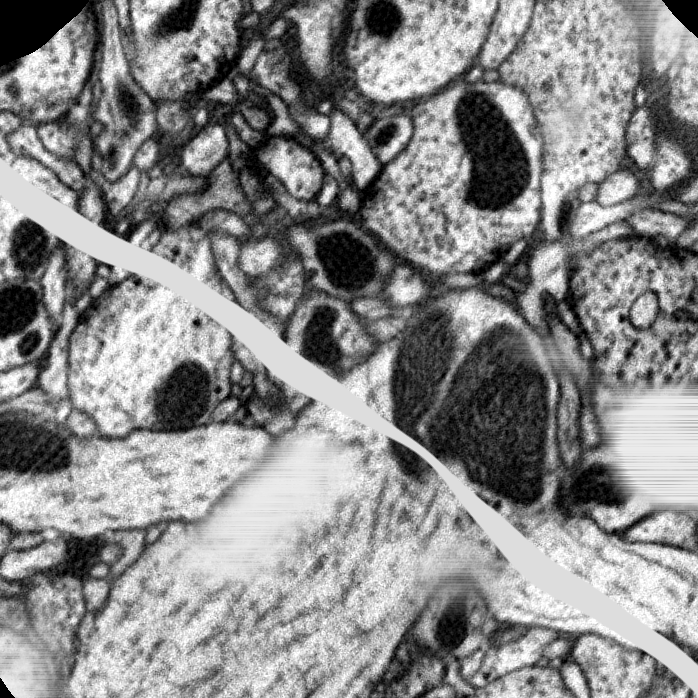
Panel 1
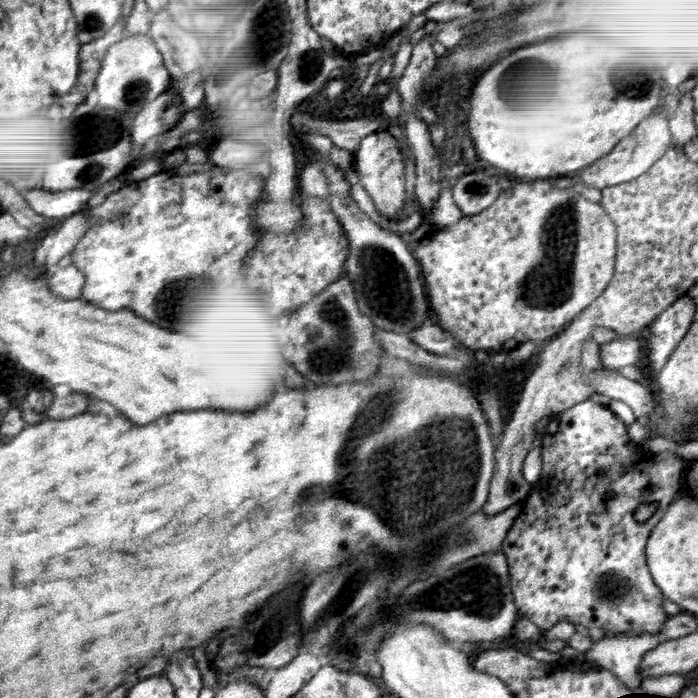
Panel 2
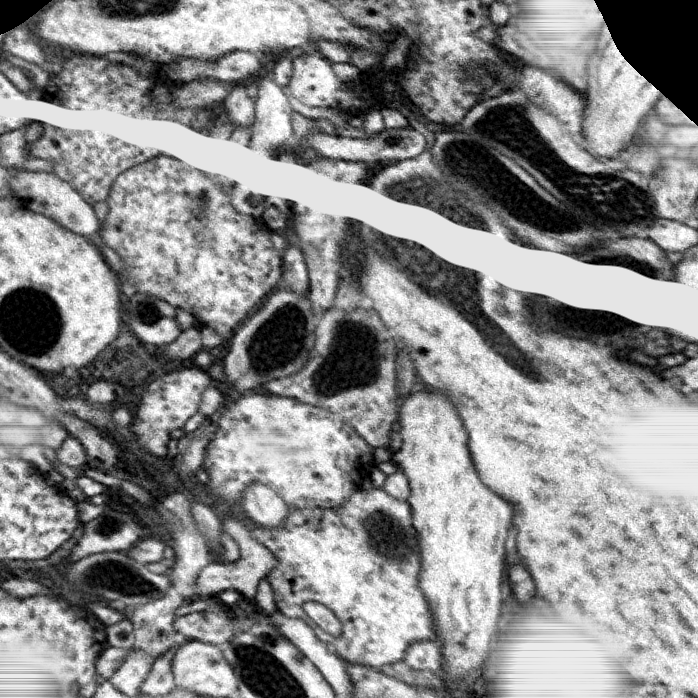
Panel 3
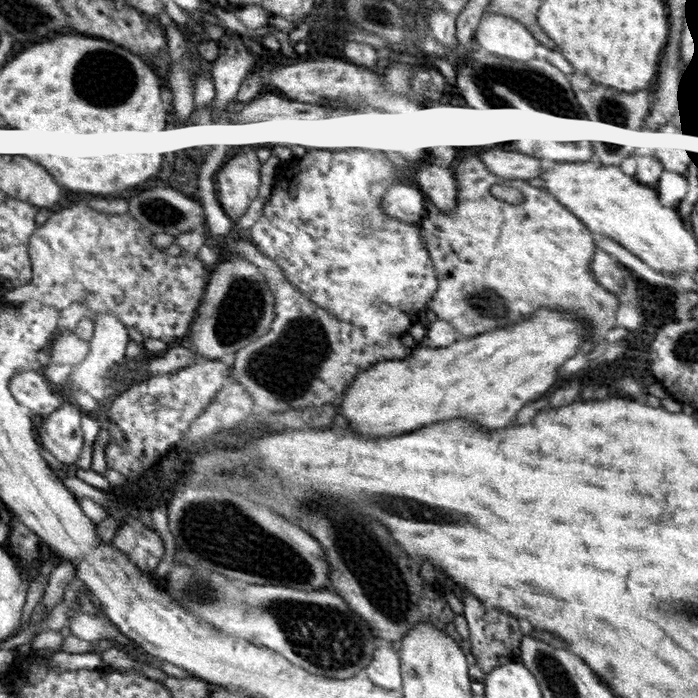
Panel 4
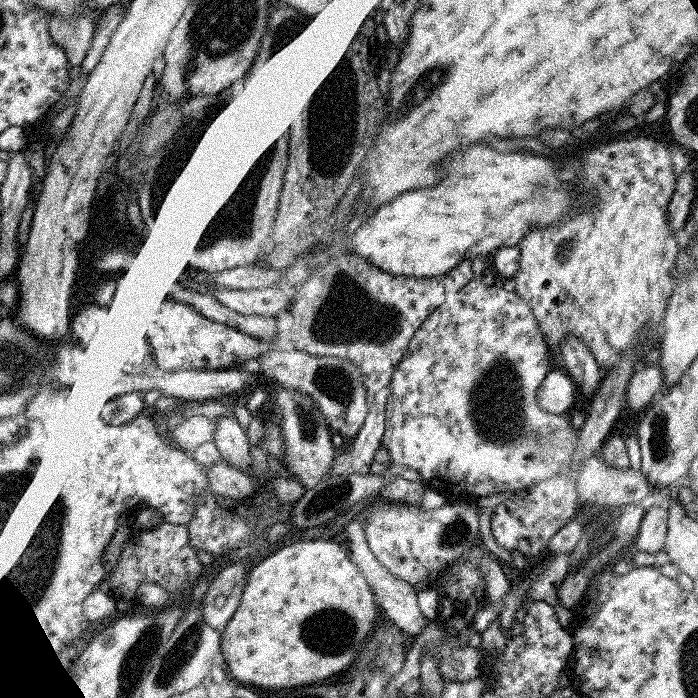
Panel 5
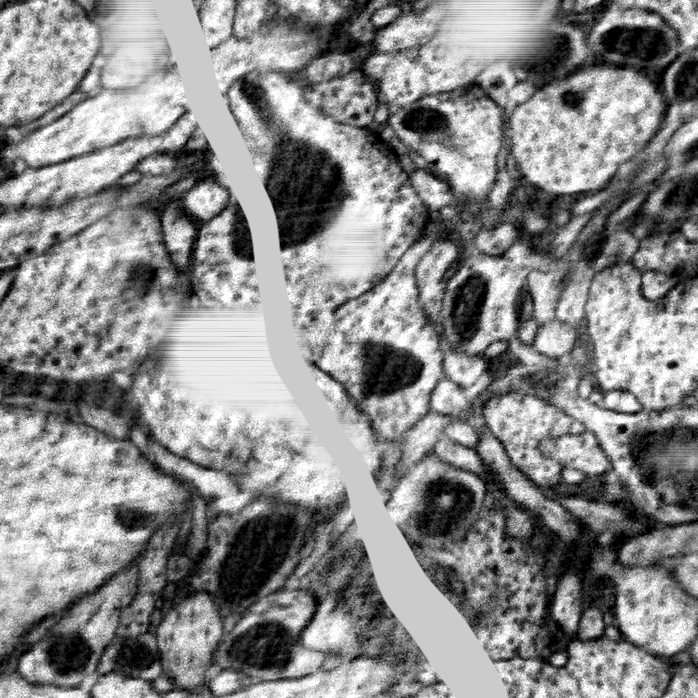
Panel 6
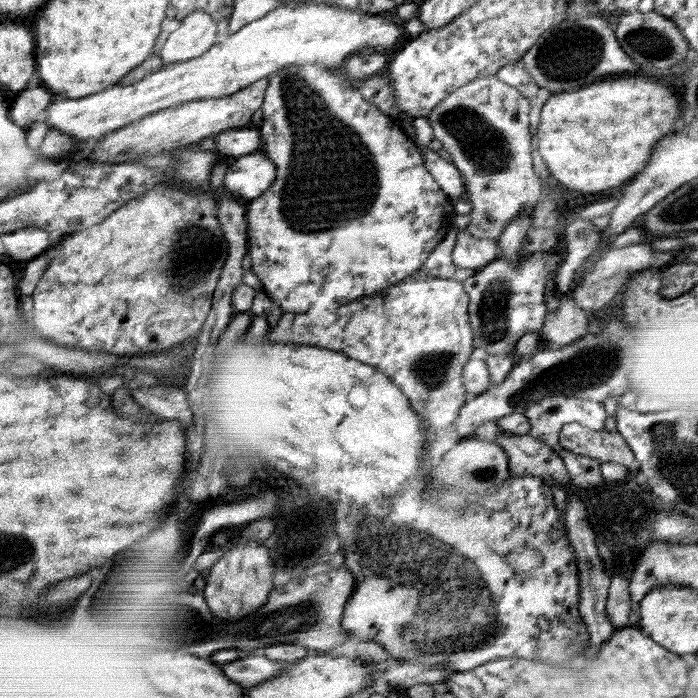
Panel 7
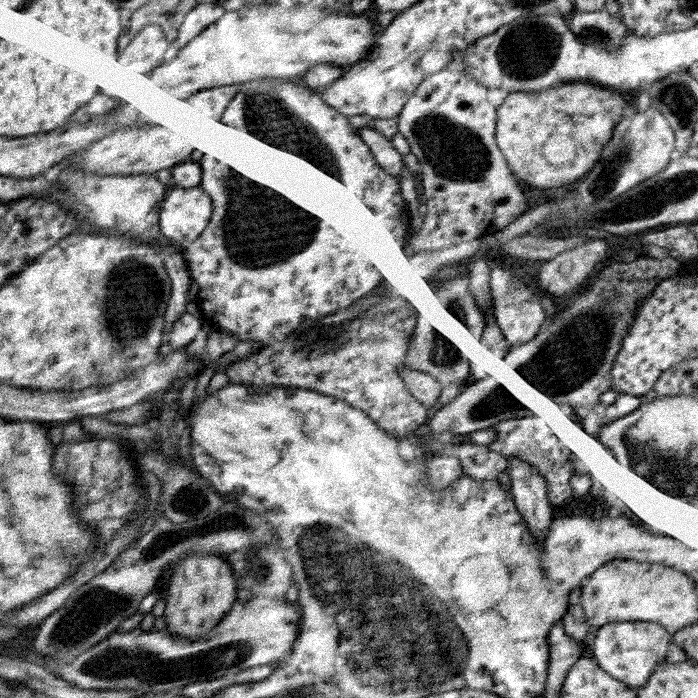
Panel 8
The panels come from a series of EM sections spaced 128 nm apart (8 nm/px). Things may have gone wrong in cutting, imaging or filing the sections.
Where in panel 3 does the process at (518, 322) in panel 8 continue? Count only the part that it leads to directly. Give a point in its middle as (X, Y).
(240, 109)

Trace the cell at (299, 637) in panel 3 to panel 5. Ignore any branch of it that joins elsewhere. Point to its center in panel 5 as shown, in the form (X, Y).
(646, 381)

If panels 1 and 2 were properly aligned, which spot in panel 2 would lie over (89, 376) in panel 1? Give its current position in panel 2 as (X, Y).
(117, 237)

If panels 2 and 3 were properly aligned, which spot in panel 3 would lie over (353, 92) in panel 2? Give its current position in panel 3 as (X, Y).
(113, 476)

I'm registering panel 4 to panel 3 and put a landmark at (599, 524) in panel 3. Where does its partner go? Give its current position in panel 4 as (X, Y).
(569, 484)

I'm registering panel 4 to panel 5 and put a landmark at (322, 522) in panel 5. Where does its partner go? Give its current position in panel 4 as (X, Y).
(154, 198)

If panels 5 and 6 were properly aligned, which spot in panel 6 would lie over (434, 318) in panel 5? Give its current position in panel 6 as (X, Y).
(309, 313)

